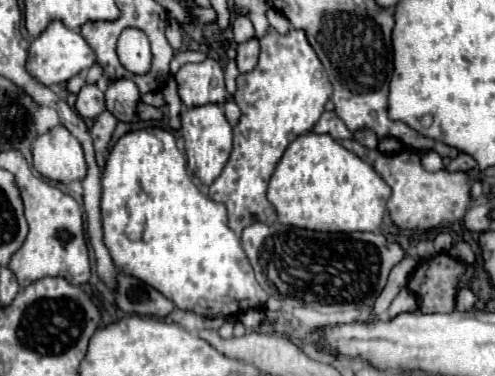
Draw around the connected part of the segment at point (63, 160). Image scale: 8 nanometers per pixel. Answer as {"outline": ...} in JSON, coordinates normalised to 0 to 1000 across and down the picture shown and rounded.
{"outline":[[[125,332],[77,359],[65,386],[65,412],[69,449],[101,481],[145,487],[174,471],[166,386]]]}

